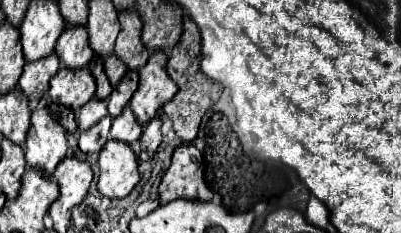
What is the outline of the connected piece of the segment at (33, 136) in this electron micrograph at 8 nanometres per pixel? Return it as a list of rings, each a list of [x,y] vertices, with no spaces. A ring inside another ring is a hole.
[[[41,99],[31,115],[31,131],[25,143],[27,167],[43,171],[49,177],[55,167],[65,159],[67,139],[65,129],[47,111],[47,101]]]

